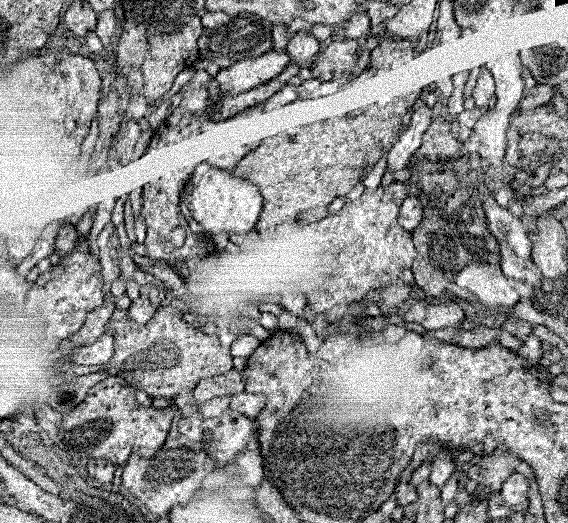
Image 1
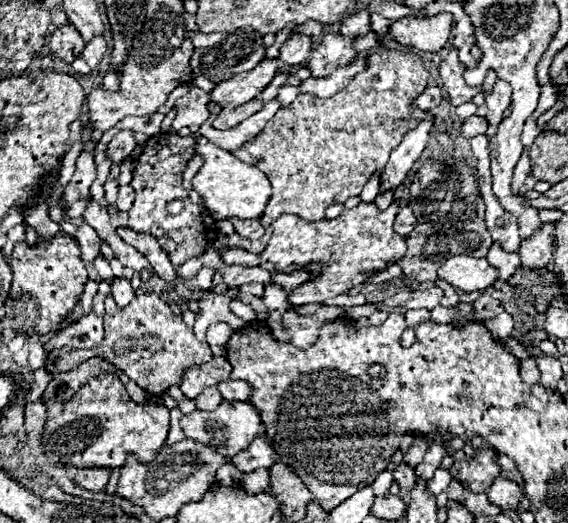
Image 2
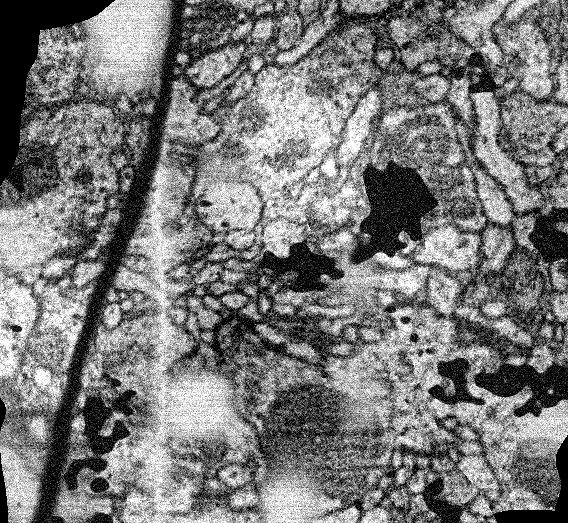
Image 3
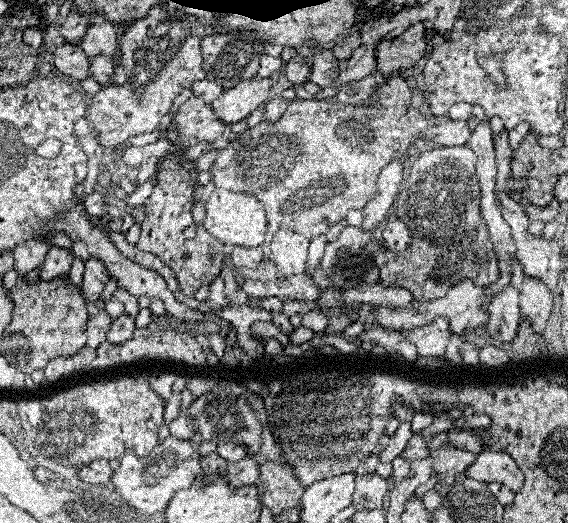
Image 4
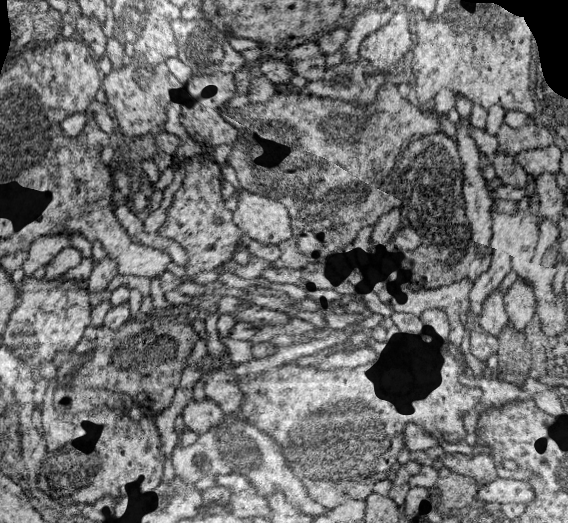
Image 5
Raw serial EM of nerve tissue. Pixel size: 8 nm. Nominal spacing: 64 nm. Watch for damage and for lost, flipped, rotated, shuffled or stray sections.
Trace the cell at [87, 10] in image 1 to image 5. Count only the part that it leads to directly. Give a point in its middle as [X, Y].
[92, 33]

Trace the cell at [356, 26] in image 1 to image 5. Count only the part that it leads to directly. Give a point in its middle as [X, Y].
[330, 42]

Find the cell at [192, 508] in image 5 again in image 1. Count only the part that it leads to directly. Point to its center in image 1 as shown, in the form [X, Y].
[174, 474]

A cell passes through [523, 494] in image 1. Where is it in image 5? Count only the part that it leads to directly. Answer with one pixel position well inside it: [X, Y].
[505, 490]

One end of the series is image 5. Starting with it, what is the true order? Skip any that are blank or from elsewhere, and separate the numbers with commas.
5, 4, 3, 2, 1

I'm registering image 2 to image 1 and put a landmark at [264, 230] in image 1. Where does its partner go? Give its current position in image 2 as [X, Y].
[267, 219]

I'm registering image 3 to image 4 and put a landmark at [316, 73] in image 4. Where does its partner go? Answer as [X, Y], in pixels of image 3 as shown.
[282, 36]

